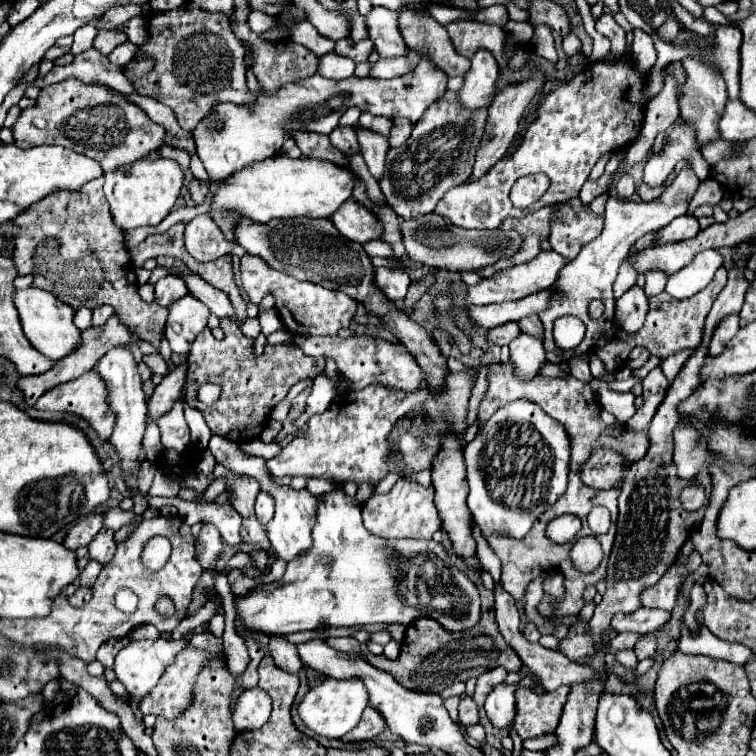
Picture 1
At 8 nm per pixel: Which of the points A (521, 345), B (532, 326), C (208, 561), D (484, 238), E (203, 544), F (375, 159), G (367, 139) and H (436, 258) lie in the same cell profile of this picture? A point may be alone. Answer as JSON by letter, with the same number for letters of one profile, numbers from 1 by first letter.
{"A":1,"B":2,"C":3,"D":4,"E":3,"F":5,"G":5,"H":4}

